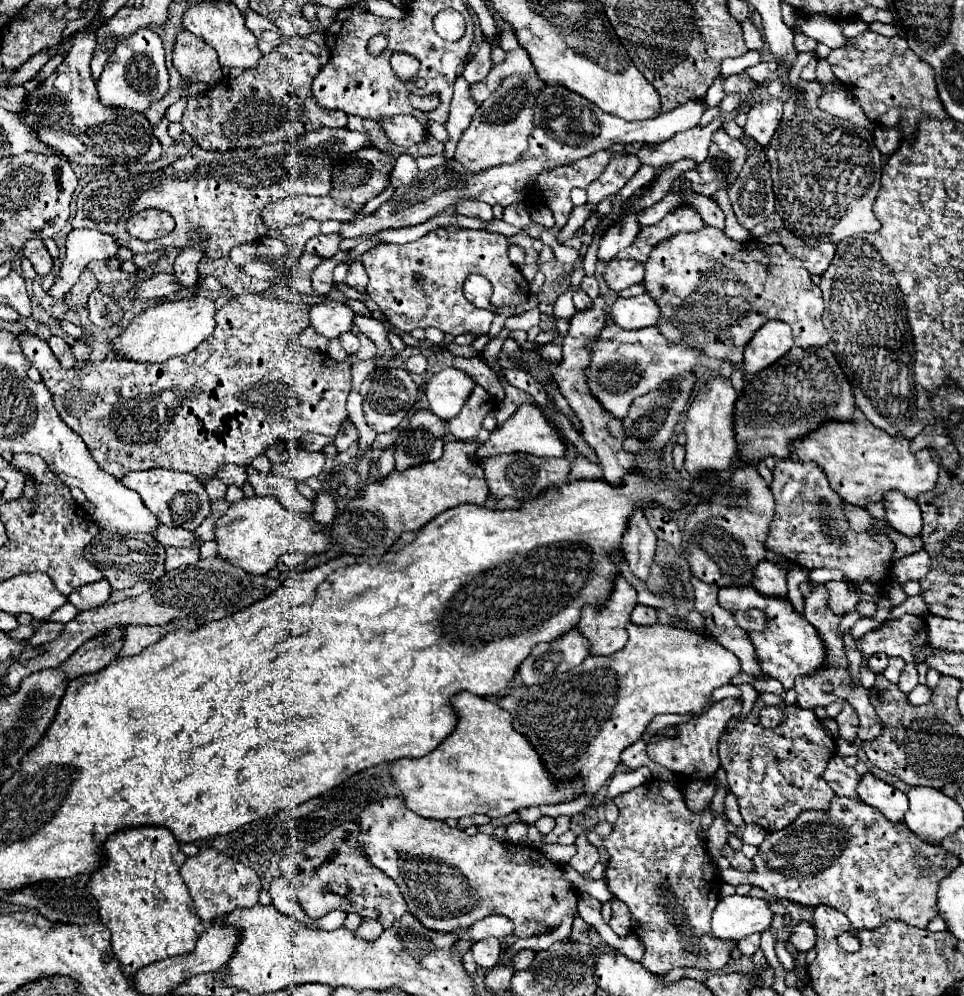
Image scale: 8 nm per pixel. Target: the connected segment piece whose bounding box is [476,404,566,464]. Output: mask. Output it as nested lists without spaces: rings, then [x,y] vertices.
[[[522,404],[512,418],[508,418],[502,426],[498,426],[484,444],[476,450],[476,462],[484,462],[486,458],[500,456],[500,454],[512,454],[512,452],[524,452],[532,456],[564,456],[566,444],[558,436],[558,430],[550,426],[542,414],[542,410],[536,404]]]

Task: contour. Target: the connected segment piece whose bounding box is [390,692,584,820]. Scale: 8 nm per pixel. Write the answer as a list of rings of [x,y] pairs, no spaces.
[[[460,692],[452,696],[452,708],[458,716],[456,728],[438,748],[416,760],[392,762],[392,780],[412,812],[434,820],[458,820],[474,812],[500,818],[518,808],[570,802],[582,794],[580,778],[562,784],[552,780],[530,742],[512,728],[512,716],[492,700]]]

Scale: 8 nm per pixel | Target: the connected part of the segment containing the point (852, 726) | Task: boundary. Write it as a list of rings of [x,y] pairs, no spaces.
[[[844,704],[844,710],[836,718],[840,738],[854,742],[856,740],[856,714],[850,710],[850,704]]]

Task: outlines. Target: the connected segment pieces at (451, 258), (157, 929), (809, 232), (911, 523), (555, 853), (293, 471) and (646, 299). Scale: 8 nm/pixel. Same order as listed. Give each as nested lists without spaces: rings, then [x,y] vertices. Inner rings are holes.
[[[436,228],[416,242],[408,244],[380,244],[362,254],[362,264],[368,272],[366,292],[380,306],[382,314],[400,330],[436,326],[438,330],[460,336],[476,332],[488,334],[494,318],[492,310],[482,310],[470,304],[462,294],[462,284],[468,274],[482,274],[494,284],[490,298],[492,306],[520,306],[528,300],[528,282],[522,272],[510,262],[506,236],[486,230],[446,230]]]
[[[128,828],[108,838],[104,846],[104,864],[100,866],[100,870],[90,874],[88,890],[100,904],[100,920],[112,932],[110,948],[114,958],[120,962],[124,976],[132,976],[136,970],[170,956],[186,956],[188,952],[192,952],[196,940],[206,930],[202,920],[196,916],[188,886],[180,876],[180,866],[184,864],[184,860],[186,856],[180,852],[178,842],[168,828]]]
[[[802,82],[804,90],[792,94],[792,100],[784,106],[782,122],[768,146],[768,160],[772,166],[772,182],[776,196],[776,212],[784,220],[784,226],[808,244],[832,242],[838,244],[848,236],[860,232],[880,230],[880,222],[872,212],[874,200],[880,190],[880,172],[884,156],[874,146],[874,138],[868,130],[862,130],[846,120],[838,120],[816,106],[822,94],[820,82]]]
[[[884,492],[884,510],[888,524],[906,534],[918,536],[922,532],[922,514],[918,502],[904,496],[904,492]]]
[[[547,844],[542,847],[544,856],[554,864],[568,864],[568,860],[577,852],[575,845]]]
[[[300,450],[286,464],[274,464],[272,472],[274,474],[284,474],[284,476],[288,476],[292,480],[298,480],[298,482],[304,482],[310,476],[318,476],[322,472],[324,462],[326,462],[324,454]]]
[[[640,294],[632,298],[618,298],[610,306],[608,312],[614,324],[626,330],[640,330],[646,326],[654,326],[660,316],[656,302],[648,294]]]

